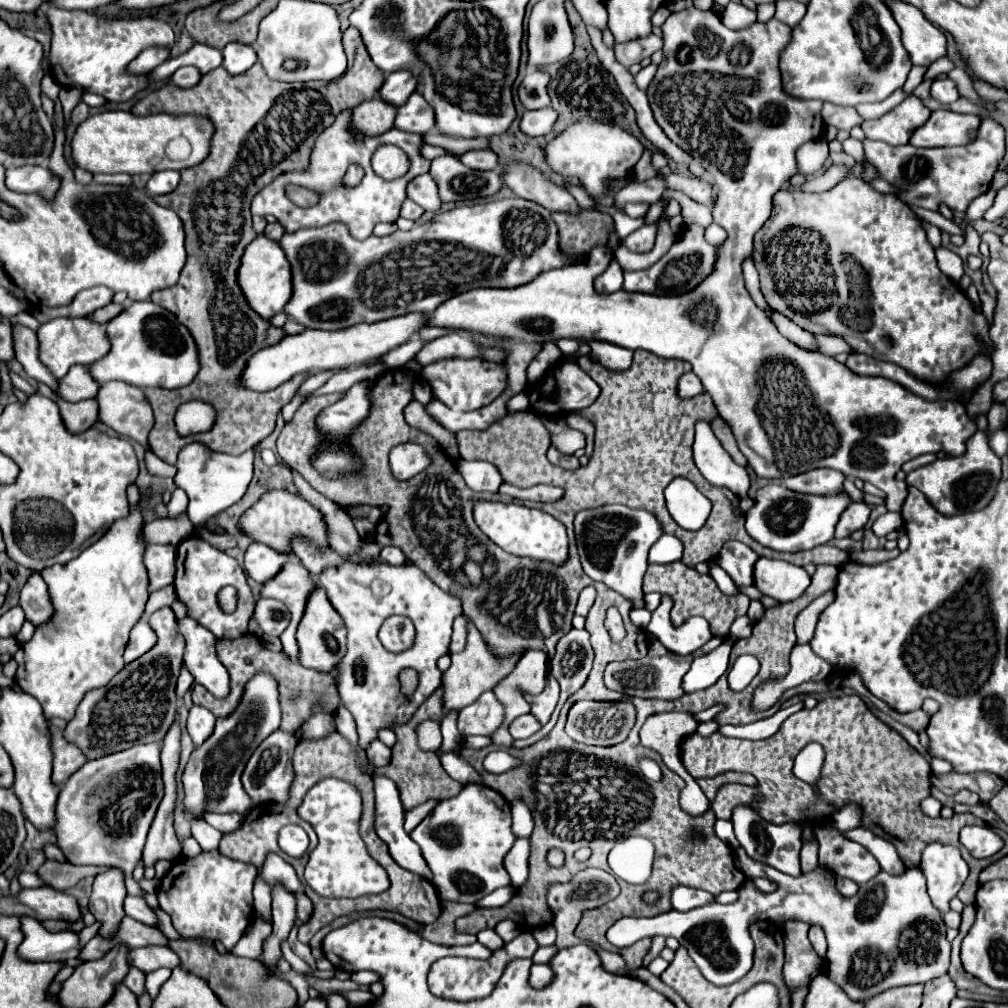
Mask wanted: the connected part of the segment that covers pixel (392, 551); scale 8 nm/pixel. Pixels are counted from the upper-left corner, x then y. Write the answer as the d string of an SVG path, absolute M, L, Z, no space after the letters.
M388 546L380 552L380 560L384 560L386 564L406 564L406 554L400 548Z

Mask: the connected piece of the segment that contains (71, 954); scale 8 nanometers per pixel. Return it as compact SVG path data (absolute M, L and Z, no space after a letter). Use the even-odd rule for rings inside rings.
M22 916L24 942L18 952L26 960L44 962L44 960L76 960L80 956L80 938L74 932L48 932L36 918Z

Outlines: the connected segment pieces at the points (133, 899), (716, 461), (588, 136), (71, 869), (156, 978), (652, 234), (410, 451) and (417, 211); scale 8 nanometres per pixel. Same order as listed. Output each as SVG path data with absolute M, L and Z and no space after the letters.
M128 896L124 910L126 910L126 914L132 916L134 920L144 922L144 924L150 924L150 926L156 926L156 914L154 914L154 910L146 904L146 900L144 900L142 896Z
M696 422L696 440L694 440L694 462L700 474L714 486L724 486L736 496L746 496L750 488L746 468L738 466L730 454L722 448L714 436L708 422Z
M580 120L556 136L546 148L548 164L564 178L576 176L592 198L600 198L608 192L614 180L626 180L630 170L642 156L642 144L628 132L616 126L600 124L598 120Z
M46 860L36 874L54 890L68 890L76 886L76 882L84 876L96 876L96 872L104 872L104 868L96 866L74 866L74 864L60 864L54 860Z
M158 968L158 970L154 970L154 972L150 972L146 976L146 990L148 990L148 994L150 994L152 999L158 995L160 986L164 984L164 980L167 980L167 972L172 971L168 968Z
M650 224L650 226L642 226L636 232L632 232L626 240L622 240L622 244L626 248L630 248L632 252L650 252L654 248L654 240L656 240L656 232L658 226Z
M400 444L390 452L392 474L398 480L408 480L432 464L432 458L420 444Z
M406 200L404 204L402 204L402 212L400 212L404 218L408 218L408 220L420 220L420 216L424 214L424 208L420 208L416 202L412 202L412 200Z

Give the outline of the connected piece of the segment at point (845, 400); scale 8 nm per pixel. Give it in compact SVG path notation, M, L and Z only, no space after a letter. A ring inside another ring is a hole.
M692 6L670 14L662 24L662 32L664 60L658 66L658 72L646 94L654 112L654 120L664 130L664 134L684 152L692 152L692 158L710 172L716 184L716 202L712 214L714 222L728 232L726 242L718 250L716 272L712 272L712 276L708 276L700 288L694 288L684 296L654 296L624 290L614 294L598 294L594 290L594 280L608 267L612 252L608 248L594 248L588 254L588 260L568 268L548 270L532 280L532 284L504 290L476 288L454 296L428 316L428 326L480 332L486 336L522 342L548 342L554 338L602 340L630 350L642 348L664 358L688 360L712 396L716 410L730 426L742 454L748 460L748 466L752 466L760 478L786 480L788 476L796 476L814 468L832 468L842 472L846 478L860 478L884 490L888 510L900 512L908 486L904 482L896 482L894 474L904 462L920 454L946 452L948 456L960 456L966 450L966 440L976 432L976 424L966 416L966 408L952 400L924 400L888 378L858 376L832 356L796 348L796 344L780 336L778 328L754 304L748 290L744 288L740 264L752 254L752 238L768 220L774 194L784 182L798 174L798 146L820 138L824 130L820 116L822 104L818 100L796 100L782 90L778 56L784 44L788 44L792 28L772 18L768 22L756 22L744 30L730 30L722 24L716 12L702 12ZM802 376L810 398L802 398ZM760 404L768 406L770 416L776 414L776 428L782 428L782 460L762 426ZM758 456L762 456L766 462L758 462Z

